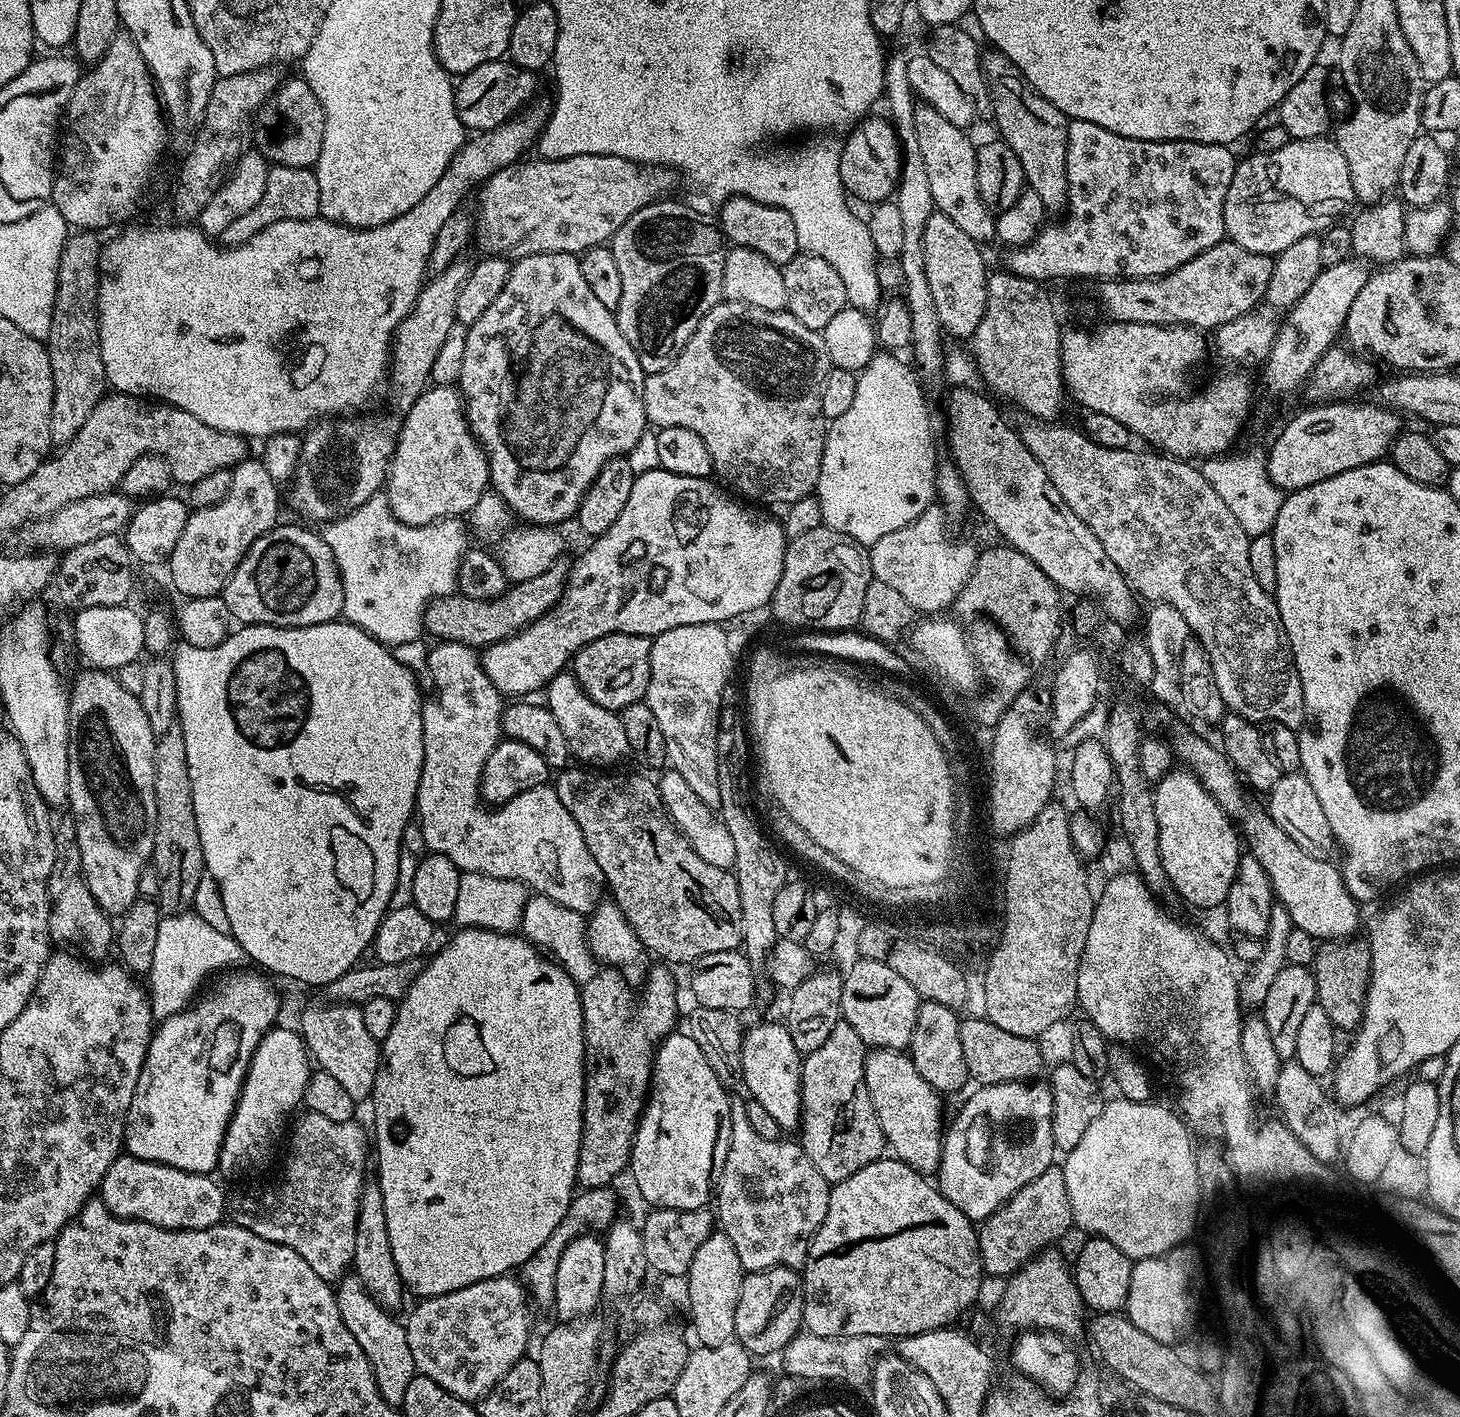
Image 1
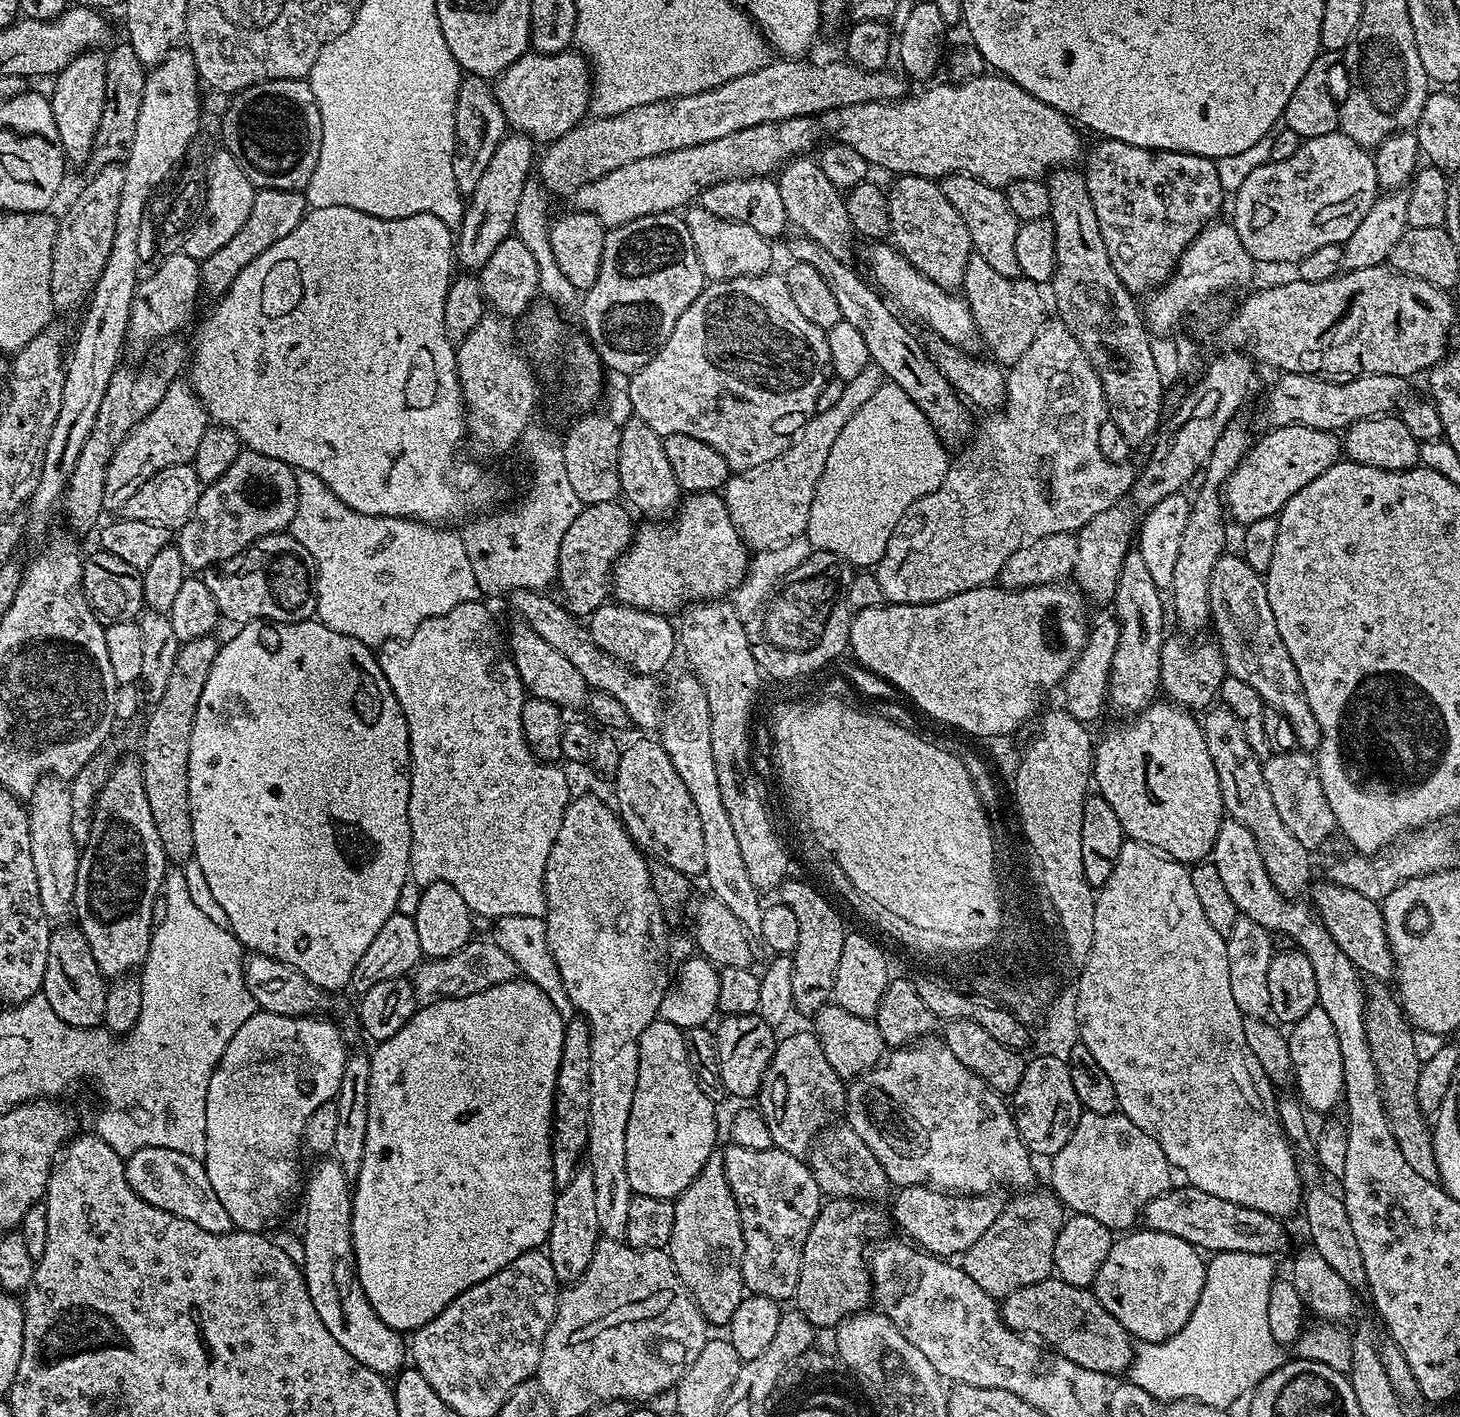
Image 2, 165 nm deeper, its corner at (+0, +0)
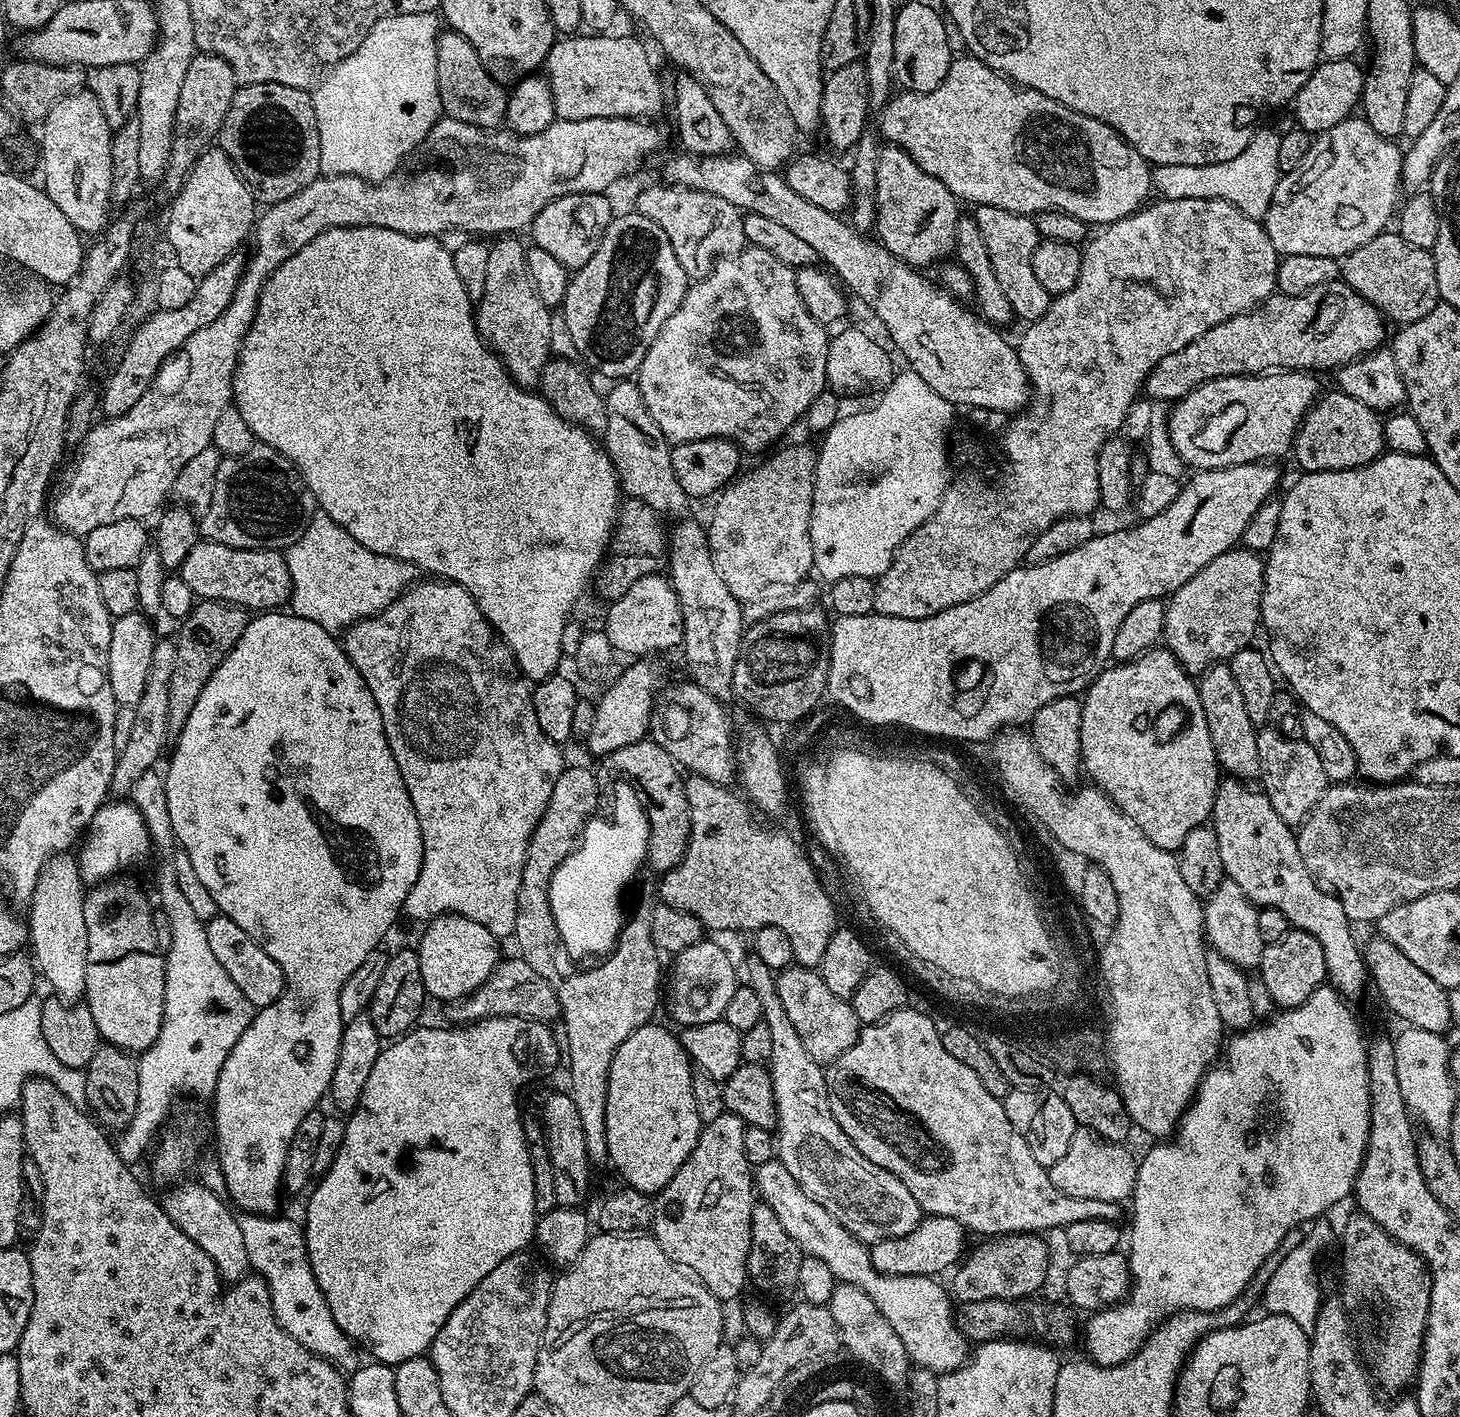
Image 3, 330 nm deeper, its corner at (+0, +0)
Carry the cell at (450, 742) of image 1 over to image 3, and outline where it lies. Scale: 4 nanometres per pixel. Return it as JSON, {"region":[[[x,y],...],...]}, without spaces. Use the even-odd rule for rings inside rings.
{"region":[[[432,578],[425,581],[425,584],[413,583],[408,591],[403,592],[390,606],[386,606],[386,610],[382,610],[377,616],[359,620],[342,636],[344,652],[358,670],[358,674],[362,674],[370,694],[374,694],[374,702],[382,714],[386,742],[394,754],[394,762],[398,762],[402,782],[410,794],[410,802],[414,802],[418,826],[422,830],[422,870],[418,874],[418,882],[414,882],[414,886],[410,886],[410,894],[406,894],[403,915],[412,920],[427,922],[435,916],[453,912],[486,926],[486,930],[490,930],[490,934],[497,938],[511,937],[516,930],[518,898],[528,857],[528,843],[548,808],[554,782],[558,782],[558,778],[563,774],[566,761],[560,753],[563,752],[561,745],[555,744],[553,740],[546,738],[546,734],[542,734],[542,726],[538,726],[538,714],[532,701],[532,688],[526,683],[526,677],[520,671],[516,659],[512,657],[512,651],[500,639],[491,622],[485,620],[478,602],[460,584],[437,582]]]}

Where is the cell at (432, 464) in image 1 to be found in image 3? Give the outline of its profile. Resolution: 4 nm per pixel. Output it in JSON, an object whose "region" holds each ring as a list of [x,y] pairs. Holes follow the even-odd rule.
{"region":[[[516,238],[497,240],[500,241],[496,245],[493,243],[488,250],[486,290],[482,290],[482,298],[474,308],[476,329],[485,344],[503,360],[512,381],[521,388],[532,390],[539,385],[542,370],[553,355],[553,313],[536,293],[525,245],[520,245]]]}

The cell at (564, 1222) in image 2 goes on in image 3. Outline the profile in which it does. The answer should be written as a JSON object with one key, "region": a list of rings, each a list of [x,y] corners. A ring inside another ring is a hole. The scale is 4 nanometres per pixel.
{"region":[[[567,1091],[550,1093],[541,1102],[538,1116],[544,1126],[544,1143],[548,1146],[550,1162],[554,1166],[554,1194],[556,1195],[557,1205],[561,1208],[579,1209],[583,1205],[583,1200],[587,1198],[588,1191],[592,1188],[592,1171],[594,1171],[592,1159],[590,1159],[586,1150],[586,1133],[582,1131],[582,1118]]]}

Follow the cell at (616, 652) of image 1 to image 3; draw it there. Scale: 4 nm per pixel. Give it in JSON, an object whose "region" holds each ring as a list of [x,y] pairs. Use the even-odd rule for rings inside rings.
{"region":[[[657,574],[638,578],[622,598],[607,605],[608,617],[602,629],[617,653],[625,652],[628,658],[652,658],[655,652],[679,649],[684,638],[684,619],[678,594],[672,589],[672,581],[667,575]]]}

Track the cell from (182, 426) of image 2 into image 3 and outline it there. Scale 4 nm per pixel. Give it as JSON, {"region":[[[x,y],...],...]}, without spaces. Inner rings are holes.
{"region":[[[441,118],[437,120],[426,134],[426,138],[421,142],[419,148],[412,153],[406,166],[394,171],[382,181],[373,182],[363,180],[357,176],[326,176],[321,175],[314,182],[310,182],[310,186],[306,186],[302,190],[298,190],[298,194],[294,194],[290,198],[286,198],[277,204],[267,205],[259,213],[258,219],[254,225],[254,231],[250,237],[250,245],[252,244],[252,256],[247,257],[244,266],[244,276],[238,282],[238,290],[234,290],[234,298],[230,298],[230,304],[226,306],[226,310],[222,310],[222,315],[214,318],[214,322],[210,322],[210,326],[202,326],[202,330],[197,330],[195,334],[190,334],[186,345],[186,353],[188,352],[188,373],[184,376],[184,381],[180,384],[177,392],[172,392],[169,396],[155,396],[149,394],[138,398],[138,402],[134,402],[134,406],[130,406],[130,410],[126,410],[126,414],[114,416],[105,419],[105,424],[100,422],[93,423],[87,432],[83,433],[80,444],[80,453],[76,456],[76,469],[72,472],[72,477],[68,480],[68,485],[60,492],[60,497],[56,501],[51,501],[50,513],[51,519],[55,521],[59,527],[65,532],[69,532],[72,536],[86,537],[90,534],[90,530],[98,530],[98,526],[110,526],[110,522],[122,522],[123,520],[143,521],[144,516],[148,516],[164,499],[169,499],[172,491],[172,484],[178,478],[178,474],[182,470],[182,466],[186,466],[186,462],[190,462],[190,458],[194,458],[194,454],[199,454],[201,450],[206,450],[212,443],[212,435],[214,434],[214,425],[216,419],[222,415],[222,410],[226,410],[232,403],[232,379],[236,377],[236,363],[240,360],[240,347],[244,345],[246,334],[250,330],[250,326],[256,317],[256,304],[260,300],[260,291],[264,289],[265,282],[272,277],[272,272],[278,270],[278,266],[282,266],[282,262],[286,262],[286,258],[290,258],[298,250],[302,250],[302,246],[306,246],[306,242],[310,242],[314,238],[318,238],[318,234],[322,234],[328,228],[349,228],[350,226],[382,226],[390,230],[398,230],[404,234],[411,236],[434,236],[439,237],[445,232],[467,232],[469,234],[484,234],[480,232],[500,232],[496,234],[516,234],[519,228],[527,229],[534,222],[534,218],[538,218],[538,214],[546,206],[550,206],[550,202],[554,198],[562,198],[566,194],[582,194],[583,192],[603,192],[609,191],[615,180],[620,180],[623,176],[628,176],[647,156],[652,156],[664,144],[664,132],[656,125],[656,122],[649,122],[647,119],[631,120],[630,118],[582,118],[581,120],[561,120],[559,118],[552,121],[550,126],[546,126],[546,130],[542,130],[538,134],[530,134],[529,136],[517,136],[511,130],[489,130],[479,128],[478,126],[470,126],[470,122],[458,122]]]}

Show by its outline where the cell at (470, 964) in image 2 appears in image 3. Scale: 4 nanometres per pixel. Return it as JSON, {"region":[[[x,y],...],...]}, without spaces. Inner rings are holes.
{"region":[[[513,958],[513,960],[501,959],[496,969],[490,974],[490,978],[486,982],[482,982],[482,986],[478,986],[478,990],[474,990],[469,996],[464,996],[461,1000],[451,1001],[447,1008],[448,1016],[452,1019],[449,1021],[456,1026],[475,1024],[478,1020],[494,1018],[495,1016],[517,1016],[527,1020],[552,1022],[555,1016],[557,1019],[561,1015],[560,1003],[550,986],[550,982],[546,982],[546,978],[542,978],[542,974],[538,974],[538,970],[534,970],[534,966],[530,966],[519,958]]]}

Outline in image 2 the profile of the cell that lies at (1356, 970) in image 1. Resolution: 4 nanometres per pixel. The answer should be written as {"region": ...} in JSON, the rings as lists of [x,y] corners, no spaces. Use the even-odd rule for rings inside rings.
{"region":[[[1369,979],[1364,984],[1364,994],[1366,1042],[1370,1058],[1374,1058],[1374,1070],[1378,1070],[1380,1097],[1394,1142],[1398,1142],[1398,1150],[1402,1150],[1406,1163],[1418,1173],[1418,1178],[1439,1181],[1438,1158],[1432,1145],[1434,1128],[1418,1106],[1418,1074],[1422,1061],[1414,1051],[1413,1025],[1400,1007],[1397,993],[1385,981]]]}

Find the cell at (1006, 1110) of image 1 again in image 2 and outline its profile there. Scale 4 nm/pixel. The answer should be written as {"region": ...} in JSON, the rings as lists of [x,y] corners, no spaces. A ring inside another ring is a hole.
{"region":[[[906,1184],[899,1189],[896,1201],[892,1204],[892,1220],[905,1232],[907,1239],[915,1247],[925,1251],[930,1256],[947,1258],[959,1257],[990,1226],[994,1226],[994,1218],[1004,1209],[1005,1201],[999,1200],[996,1194],[973,1194],[962,1196],[951,1192],[937,1192],[925,1184]]]}

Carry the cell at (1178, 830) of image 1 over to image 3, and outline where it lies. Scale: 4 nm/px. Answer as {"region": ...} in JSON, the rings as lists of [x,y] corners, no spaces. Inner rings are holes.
{"region":[[[1157,646],[1141,654],[1137,660],[1113,663],[1111,666],[1105,667],[1104,671],[1088,685],[1082,696],[1080,758],[1083,771],[1086,776],[1088,772],[1089,778],[1092,779],[1089,781],[1095,787],[1101,788],[1110,797],[1113,804],[1126,814],[1126,818],[1130,818],[1134,822],[1134,826],[1138,826],[1138,830],[1142,830],[1142,834],[1146,834],[1146,838],[1150,838],[1150,842],[1154,842],[1154,846],[1175,853],[1182,846],[1182,842],[1186,842],[1186,834],[1190,834],[1190,830],[1209,823],[1216,797],[1216,787],[1220,785],[1222,779],[1222,769],[1216,762],[1214,746],[1210,742],[1206,714],[1202,714],[1202,698],[1197,681],[1178,663],[1175,654],[1169,652],[1167,648]]]}

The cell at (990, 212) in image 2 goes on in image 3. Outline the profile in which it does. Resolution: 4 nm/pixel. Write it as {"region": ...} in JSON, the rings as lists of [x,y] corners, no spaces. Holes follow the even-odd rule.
{"region":[[[985,204],[975,205],[974,217],[982,232],[982,242],[986,242],[986,254],[990,254],[994,278],[998,278],[998,286],[1002,286],[1006,299],[1010,301],[1013,317],[1023,322],[1042,318],[1054,297],[1038,283],[1038,277],[1034,274],[1034,250],[1041,242],[1035,219]]]}

